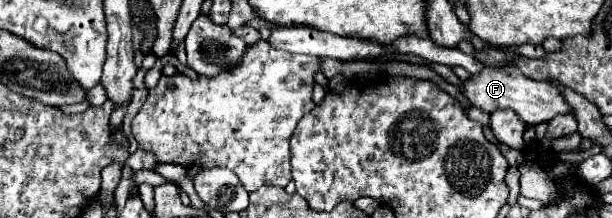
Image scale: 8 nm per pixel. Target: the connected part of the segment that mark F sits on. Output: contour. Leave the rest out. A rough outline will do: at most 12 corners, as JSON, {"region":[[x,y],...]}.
{"region":[[483,68],[467,100],[491,114],[513,110],[537,126],[573,112],[549,82],[519,68]]}

